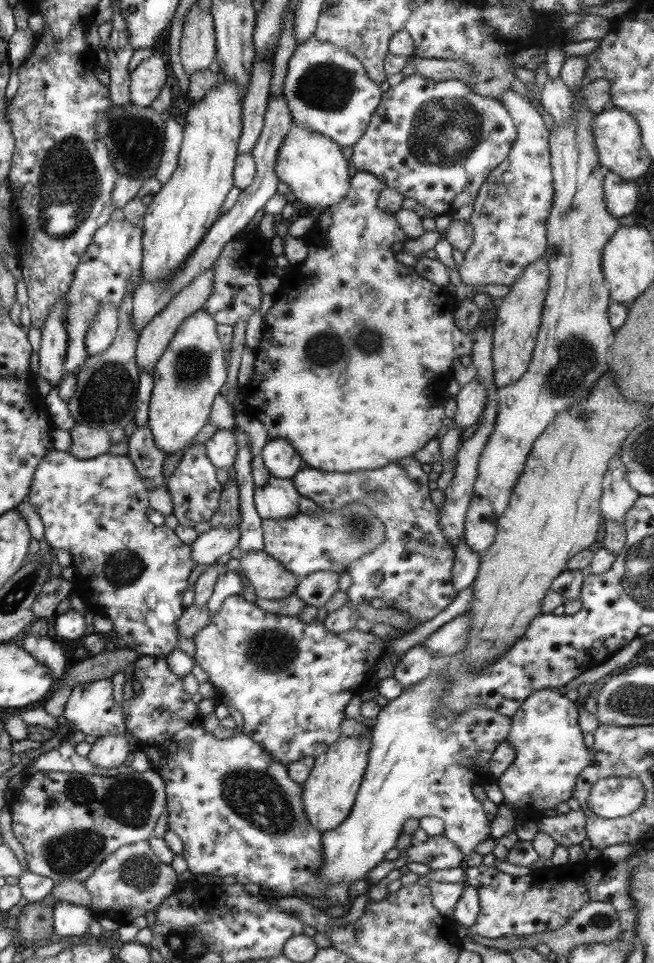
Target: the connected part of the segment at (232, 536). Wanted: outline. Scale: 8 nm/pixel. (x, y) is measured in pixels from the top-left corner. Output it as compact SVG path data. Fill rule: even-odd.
M238 524L211 528L207 532L199 534L191 547L191 559L197 564L214 564L216 560L231 552L239 541Z

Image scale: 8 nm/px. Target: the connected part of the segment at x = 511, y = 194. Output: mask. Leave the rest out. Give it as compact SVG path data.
M505 88L498 100L515 124L516 136L505 160L485 177L485 181L479 187L477 196L472 202L473 210L468 222L473 228L473 241L464 252L463 262L457 270L461 282L471 284L471 286L477 286L477 284L510 286L517 279L521 270L545 254L544 250L547 244L545 220L549 214L549 208L551 208L551 198L553 198L548 130L535 107L528 102L527 98L522 97L511 88Z

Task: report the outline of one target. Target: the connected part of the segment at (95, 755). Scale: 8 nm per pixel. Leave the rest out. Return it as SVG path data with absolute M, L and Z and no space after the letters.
M123 734L101 736L91 744L91 750L86 756L87 760L95 768L105 768L105 770L121 766L129 753L124 737Z

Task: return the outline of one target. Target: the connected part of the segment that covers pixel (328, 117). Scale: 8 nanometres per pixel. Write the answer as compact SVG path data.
M311 34L306 42L296 47L289 58L282 90L285 103L291 114L292 123L296 126L307 126L314 132L325 135L340 147L352 147L365 133L371 116L381 100L382 92L378 84L369 80L367 72L357 59L329 44L319 43L314 38Z

